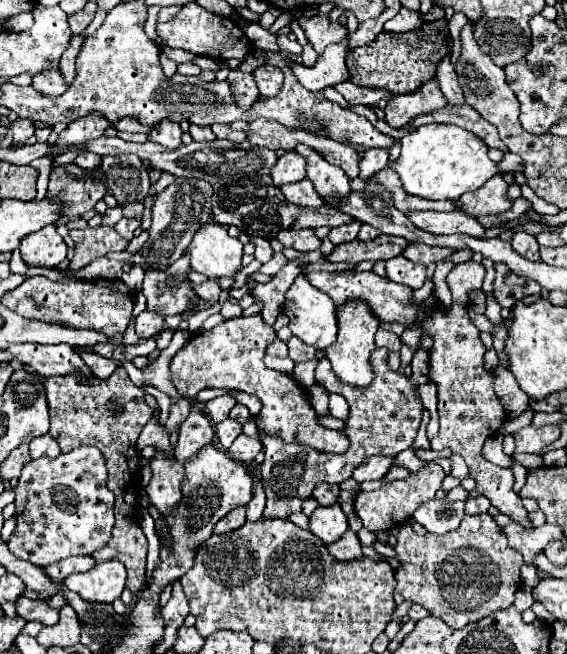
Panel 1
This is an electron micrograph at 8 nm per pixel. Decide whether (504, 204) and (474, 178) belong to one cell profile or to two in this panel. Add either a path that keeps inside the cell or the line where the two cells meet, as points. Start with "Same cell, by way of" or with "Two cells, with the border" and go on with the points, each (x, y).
Two cells, with the border (455, 202), (461, 196), (464, 196), (464, 193), (474, 192), (478, 189), (481, 189), (492, 177), (494, 177), (494, 175), (501, 174)

